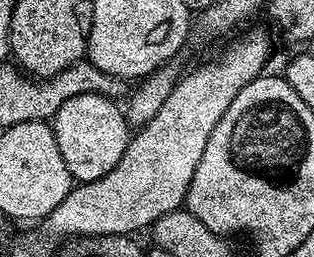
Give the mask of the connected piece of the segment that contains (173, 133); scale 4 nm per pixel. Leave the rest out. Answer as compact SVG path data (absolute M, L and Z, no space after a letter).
M255 29L252 33L247 33L244 37L239 37L223 54L220 55L219 61L211 61L208 65L203 65L200 69L195 69L192 73L187 73L178 78L173 87L173 91L169 91L169 99L165 99L165 103L161 106L161 111L157 111L157 115L153 115L153 119L149 119L147 125L138 126L134 130L133 136L127 142L127 150L125 155L121 155L121 159L117 163L117 167L113 167L113 171L109 171L109 175L105 175L96 181L88 181L79 183L72 188L69 195L65 195L65 199L61 199L61 203L57 203L57 207L53 207L53 211L48 217L42 218L43 237L47 241L59 241L64 239L82 239L85 237L104 237L105 235L113 235L121 233L124 235L138 234L138 229L146 230L154 225L157 219L161 219L161 215L172 213L175 209L180 208L186 202L187 192L193 183L193 171L197 171L197 163L201 163L201 155L205 155L205 143L209 143L209 135L213 135L213 127L217 127L217 123L221 123L221 115L225 115L225 111L229 111L229 103L233 103L233 99L237 99L237 95L241 95L241 91L245 87L249 87L249 83L253 83L253 79L264 76L267 60L271 57L271 41L267 38L267 33L263 29Z

